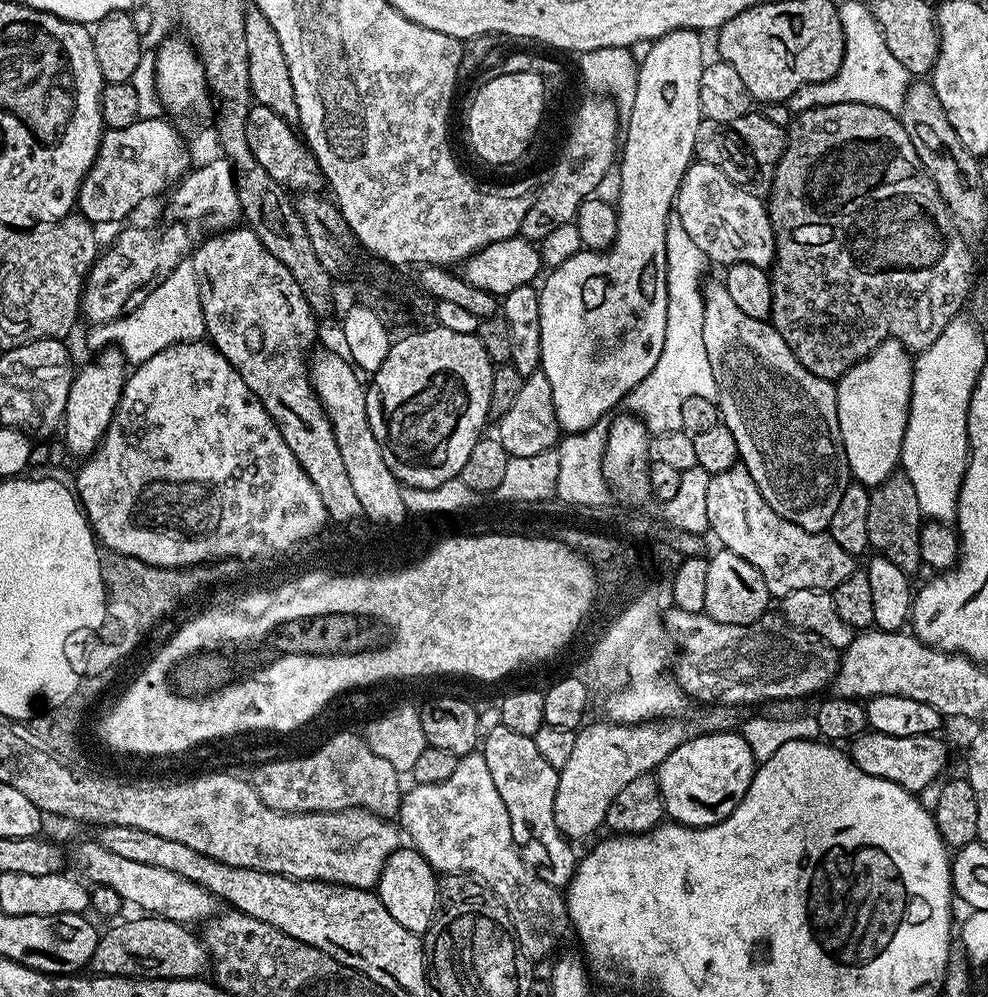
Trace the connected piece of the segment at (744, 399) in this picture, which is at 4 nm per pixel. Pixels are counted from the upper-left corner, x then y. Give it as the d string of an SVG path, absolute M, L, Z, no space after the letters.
M722 282L705 283L703 289L702 342L706 345L706 358L710 358L710 370L714 374L714 382L716 383L715 402L719 405L719 419L730 430L730 434L734 434L734 442L738 446L739 463L748 471L750 478L754 478L762 498L766 498L766 502L782 518L802 526L802 530L807 532L825 531L830 518L834 518L834 510L838 510L838 502L842 502L842 494L850 483L848 459L842 446L842 434L838 430L838 402L836 401L835 383L810 374L810 370L806 370L806 366L802 366L802 362L798 362L798 358L794 358L794 354L782 338L782 334L778 334L778 330L772 327L768 320L750 318L748 315L742 314L742 310L738 310L737 304L731 300L730 294Z

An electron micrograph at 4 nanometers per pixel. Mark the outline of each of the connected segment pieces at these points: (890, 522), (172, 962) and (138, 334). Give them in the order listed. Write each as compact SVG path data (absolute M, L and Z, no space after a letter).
M893 474L877 484L868 493L870 498L870 514L866 514L866 530L869 545L879 555L890 558L894 566L898 566L909 574L915 574L922 568L920 563L920 525L922 517L918 498L914 494L914 486L910 478L903 474Z
M165 916L137 917L137 920L121 919L101 935L90 965L95 975L125 976L131 980L195 980L209 971L208 947L189 925L167 920Z
M185 258L171 274L163 277L134 311L127 312L114 322L98 324L87 330L88 344L92 350L115 346L124 355L125 361L132 366L146 362L146 358L154 358L154 354L175 344L204 340L206 333L202 302L191 259Z

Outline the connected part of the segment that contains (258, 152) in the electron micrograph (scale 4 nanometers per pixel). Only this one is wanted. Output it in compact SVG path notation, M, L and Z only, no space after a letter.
M253 103L246 114L246 142L250 146L250 154L258 158L258 166L270 174L279 184L293 193L319 193L326 181L314 154L304 143L301 133L293 125L286 122L280 114L274 114L270 106Z

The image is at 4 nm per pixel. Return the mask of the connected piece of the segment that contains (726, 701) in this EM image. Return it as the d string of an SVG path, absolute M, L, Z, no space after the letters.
M669 607L666 612L666 628L669 633L680 643L680 657L674 660L674 679L680 685L680 691L685 697L701 700L707 706L736 706L732 704L760 704L763 700L796 700L799 696L808 696L811 692L816 692L819 688L828 688L830 681L836 676L836 669L840 666L840 656L837 649L829 648L828 643L822 638L818 638L813 632L803 632L801 628L795 628L793 624L784 621L779 614L765 614L754 622L746 626L730 626L726 622L714 622L704 611L698 614L686 614L676 607Z

